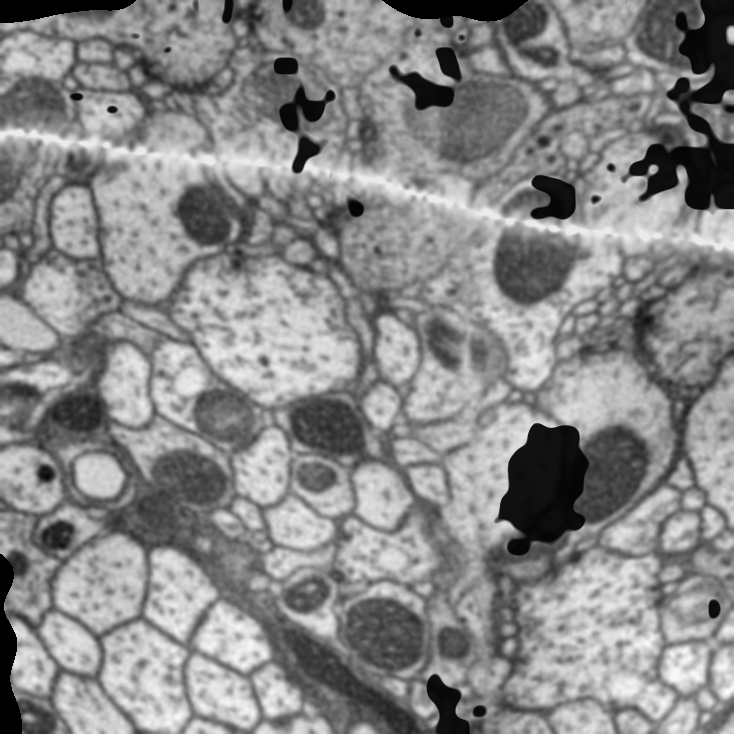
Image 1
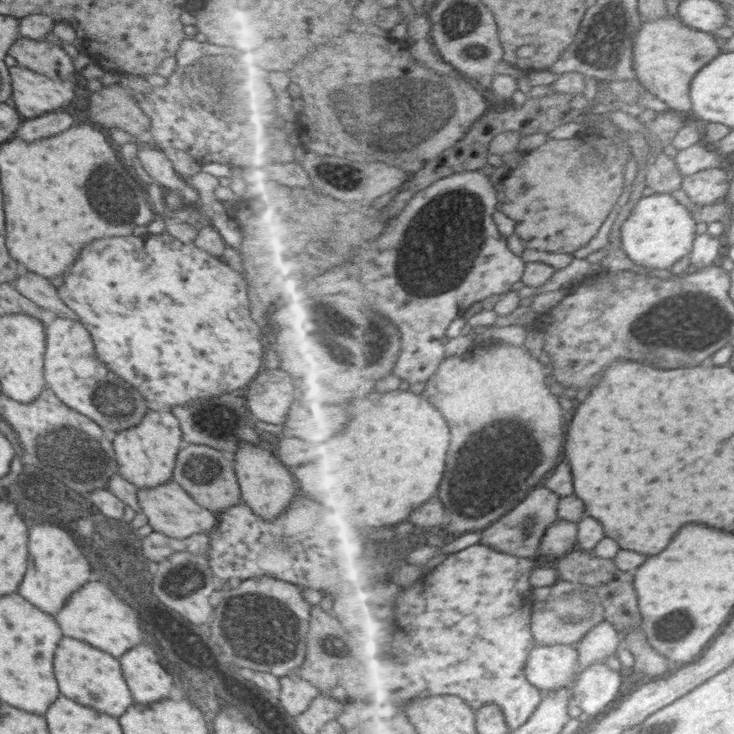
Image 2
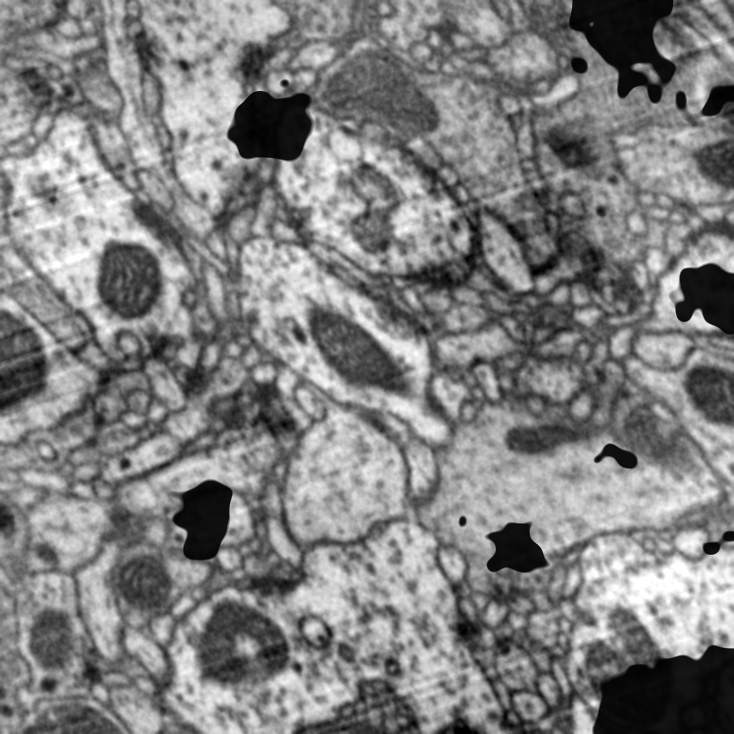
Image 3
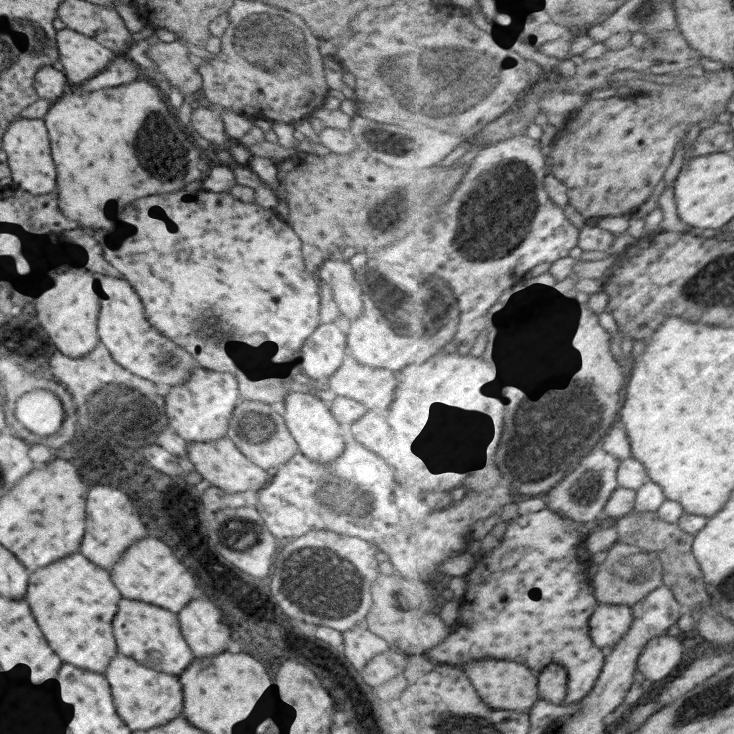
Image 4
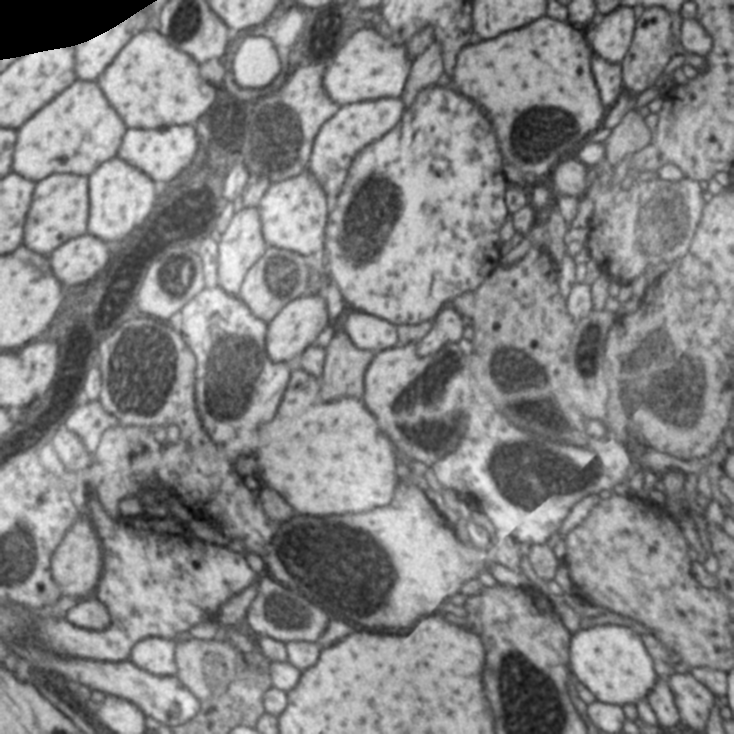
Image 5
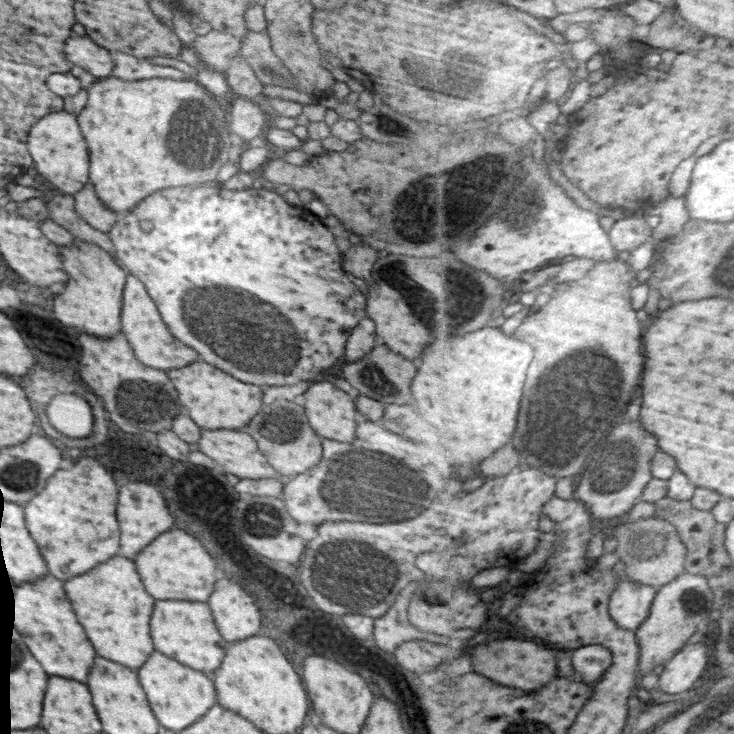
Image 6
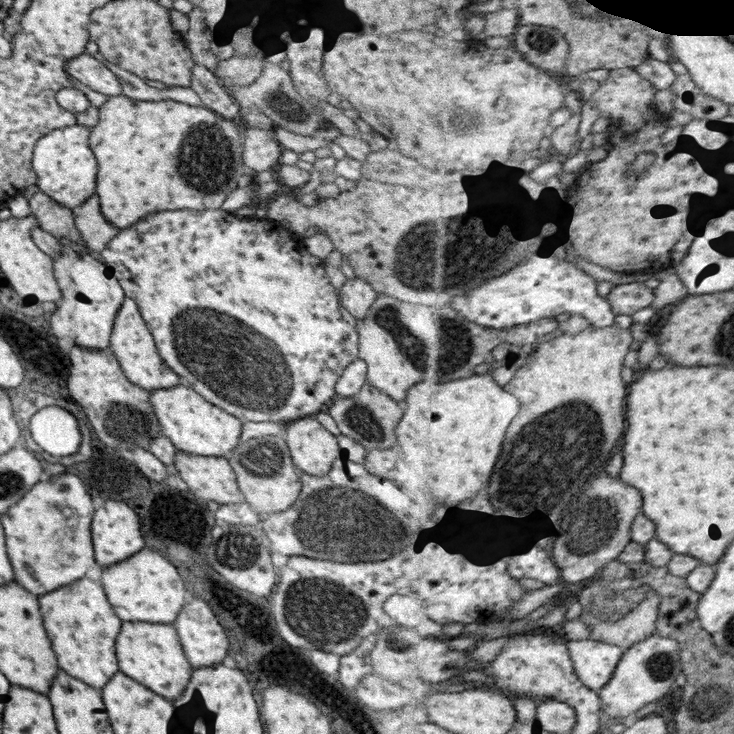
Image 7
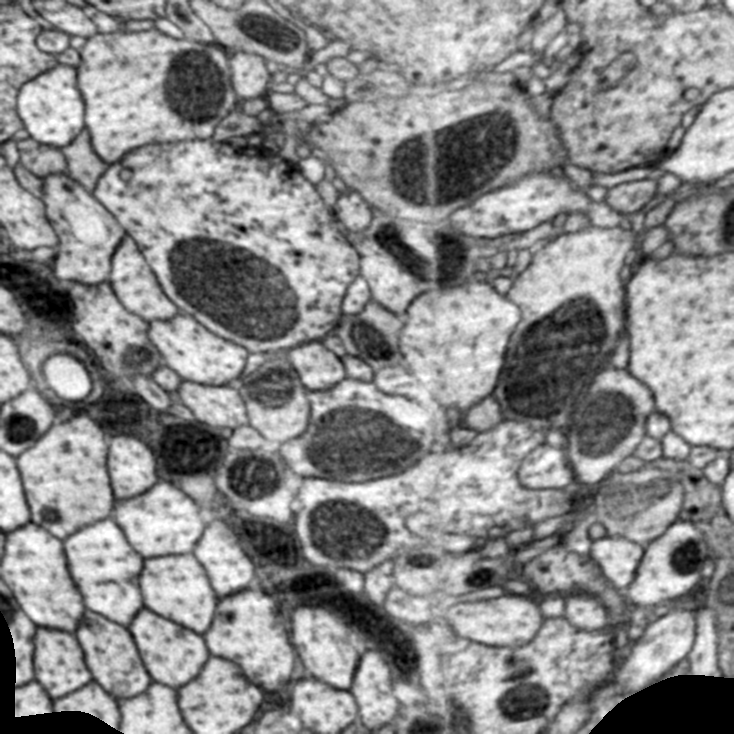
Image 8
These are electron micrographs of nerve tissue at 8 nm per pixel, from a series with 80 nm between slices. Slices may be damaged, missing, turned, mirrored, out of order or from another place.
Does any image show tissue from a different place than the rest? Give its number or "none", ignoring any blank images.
3

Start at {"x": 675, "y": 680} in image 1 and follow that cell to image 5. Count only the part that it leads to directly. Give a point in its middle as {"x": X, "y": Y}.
{"x": 156, "y": 656}

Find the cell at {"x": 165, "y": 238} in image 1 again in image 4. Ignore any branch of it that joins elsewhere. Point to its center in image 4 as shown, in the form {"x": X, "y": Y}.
{"x": 109, "y": 146}

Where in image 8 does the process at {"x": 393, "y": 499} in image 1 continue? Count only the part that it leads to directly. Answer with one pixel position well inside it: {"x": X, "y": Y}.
{"x": 318, "y": 369}

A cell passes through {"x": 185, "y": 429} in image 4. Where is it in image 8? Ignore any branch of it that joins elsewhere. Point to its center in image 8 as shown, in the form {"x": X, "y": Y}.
{"x": 195, "y": 355}

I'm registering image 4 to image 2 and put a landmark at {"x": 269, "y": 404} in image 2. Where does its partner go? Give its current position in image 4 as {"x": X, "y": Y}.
{"x": 323, "y": 361}

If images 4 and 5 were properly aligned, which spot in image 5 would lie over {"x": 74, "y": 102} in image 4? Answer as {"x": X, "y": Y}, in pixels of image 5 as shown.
{"x": 565, "y": 38}

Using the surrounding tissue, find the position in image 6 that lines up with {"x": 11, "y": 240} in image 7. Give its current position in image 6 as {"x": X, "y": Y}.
{"x": 11, "y": 227}

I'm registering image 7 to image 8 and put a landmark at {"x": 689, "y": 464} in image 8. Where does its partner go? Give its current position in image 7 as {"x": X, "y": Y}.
{"x": 672, "y": 570}

